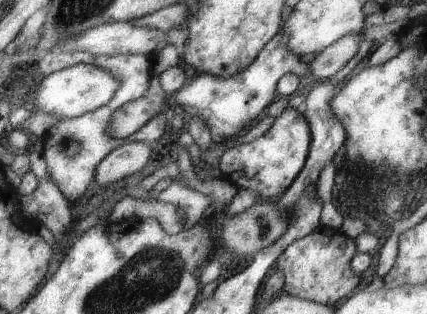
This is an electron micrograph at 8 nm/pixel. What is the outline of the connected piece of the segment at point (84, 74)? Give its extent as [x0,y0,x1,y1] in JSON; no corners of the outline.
[33,63,119,121]

